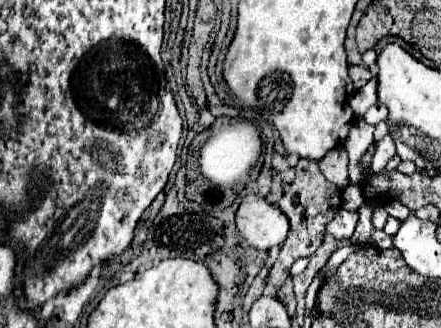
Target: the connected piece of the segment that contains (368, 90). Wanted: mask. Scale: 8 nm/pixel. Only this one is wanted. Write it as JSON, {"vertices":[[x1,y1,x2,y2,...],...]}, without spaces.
{"vertices":[[371,69,371,73,373,73,371,81,369,81,367,85,363,85,363,87,355,93,355,97,351,99,351,109,355,111,355,115,357,115,359,119,365,115,365,111,367,111,369,107,373,107,373,105,377,103,377,75,375,75,375,69]]}

